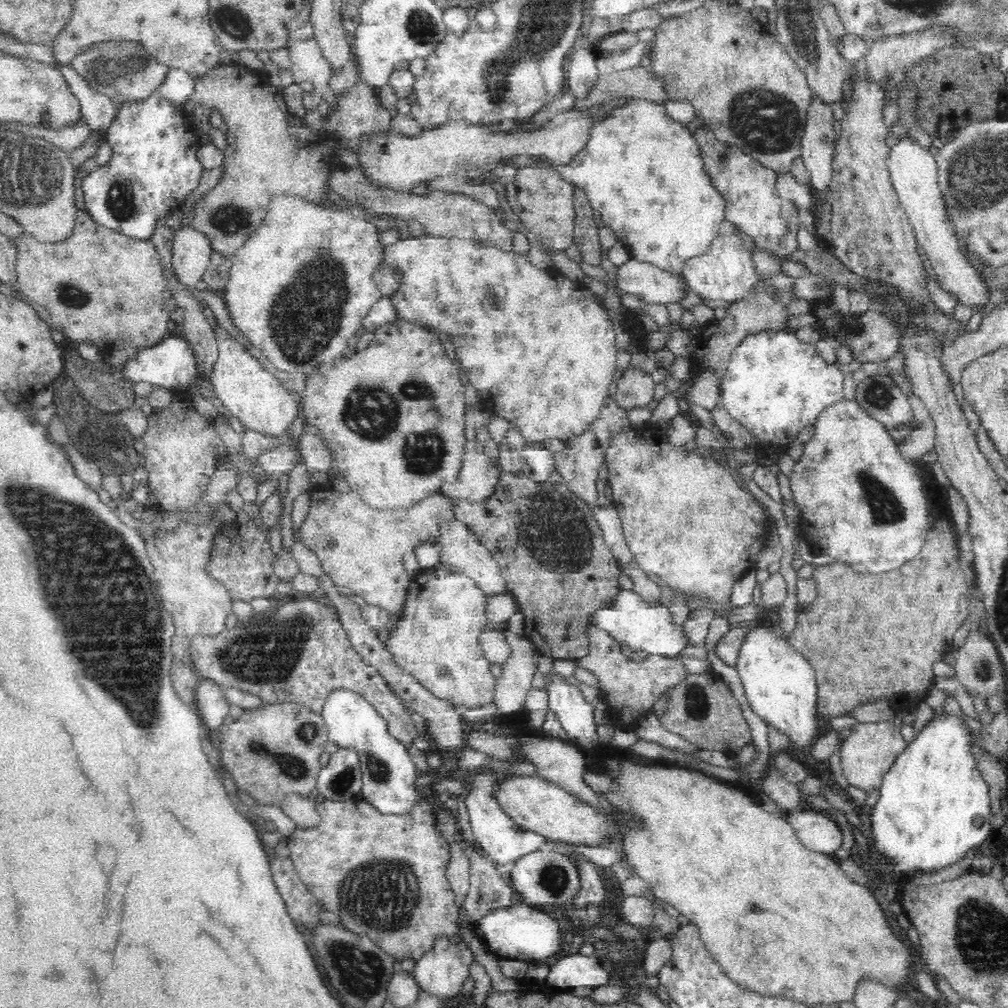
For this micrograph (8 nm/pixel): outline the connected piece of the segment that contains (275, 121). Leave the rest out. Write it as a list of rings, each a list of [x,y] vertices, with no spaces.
[[[219,64],[206,75],[196,79],[194,96],[179,105],[186,114],[192,114],[194,107],[200,103],[218,110],[223,122],[228,125],[229,132],[236,135],[236,150],[224,160],[222,177],[214,188],[200,196],[200,200],[195,204],[194,216],[189,220],[190,226],[210,239],[214,251],[221,252],[229,259],[232,259],[248,237],[263,225],[274,197],[282,194],[300,195],[310,202],[329,205],[330,201],[326,197],[328,190],[331,190],[329,180],[333,173],[341,168],[340,152],[357,154],[366,138],[387,136],[392,132],[389,109],[379,105],[376,89],[366,82],[360,81],[349,89],[335,93],[335,107],[333,110],[330,108],[330,113],[323,118],[321,127],[310,127],[304,118],[290,114],[281,88],[274,85],[263,87],[261,84],[256,72],[244,68],[243,65]]]

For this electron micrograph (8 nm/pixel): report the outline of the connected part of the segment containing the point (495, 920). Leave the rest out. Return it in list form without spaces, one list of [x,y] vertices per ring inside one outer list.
[[[516,904],[516,906],[507,906],[494,909],[492,914],[488,914],[474,921],[474,932],[486,946],[486,950],[501,959],[522,960],[530,965],[536,965],[544,959],[557,958],[566,945],[560,940],[560,928],[554,918],[550,918],[544,912],[538,912],[526,904]]]

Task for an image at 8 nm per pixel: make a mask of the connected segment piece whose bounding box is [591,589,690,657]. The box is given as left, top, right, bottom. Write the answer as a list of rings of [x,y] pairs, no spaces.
[[[622,589],[613,600],[613,604],[605,605],[593,616],[591,623],[608,631],[620,646],[628,646],[632,651],[643,650],[649,655],[674,657],[690,646],[686,625],[674,622],[670,608],[666,608],[662,602],[647,602],[633,590]]]

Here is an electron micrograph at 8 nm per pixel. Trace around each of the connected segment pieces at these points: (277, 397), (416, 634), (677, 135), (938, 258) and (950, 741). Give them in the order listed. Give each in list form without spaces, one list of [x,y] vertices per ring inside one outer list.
[[[221,327],[215,328],[219,356],[214,364],[214,372],[209,380],[213,391],[226,410],[236,416],[247,430],[263,434],[268,438],[286,437],[294,420],[300,415],[296,394],[288,391],[275,375],[266,371],[232,335]]]
[[[441,564],[416,574],[408,585],[403,616],[393,626],[386,640],[386,649],[394,655],[396,665],[416,677],[432,694],[450,701],[455,706],[474,709],[492,703],[495,697],[495,677],[490,671],[489,660],[484,658],[484,653],[477,643],[478,635],[486,629],[485,610],[488,596],[483,595],[471,578],[452,574],[451,570]]]
[[[629,97],[622,106],[608,110],[606,118],[594,121],[586,144],[569,163],[553,165],[541,160],[541,164],[554,168],[566,182],[586,193],[591,208],[600,212],[604,226],[614,231],[632,259],[678,274],[686,260],[710,250],[712,241],[721,233],[726,201],[704,170],[703,158],[692,132],[670,117],[665,103]]]
[[[902,138],[891,148],[886,163],[902,208],[913,226],[915,240],[926,252],[936,280],[940,283],[939,288],[947,292],[957,304],[985,312],[990,302],[990,289],[986,287],[981,272],[970,264],[947,221],[945,206],[937,187],[937,164],[934,155],[929,149],[918,146],[914,141]]]
[[[943,714],[940,718],[929,722],[918,734],[916,734],[914,740],[908,744],[908,748],[895,758],[894,764],[890,767],[890,770],[886,774],[883,774],[881,785],[878,788],[880,796],[876,806],[870,814],[870,822],[872,822],[872,851],[878,854],[878,858],[882,860],[884,868],[888,868],[892,872],[892,880],[896,883],[905,883],[910,881],[915,874],[919,872],[928,874],[934,874],[934,872],[940,872],[956,862],[960,862],[964,856],[968,856],[968,852],[974,850],[974,846],[980,847],[980,844],[986,840],[990,834],[990,797],[988,794],[988,785],[986,781],[979,774],[976,768],[976,761],[972,755],[971,738],[969,737],[970,729],[968,724],[963,718],[957,716],[950,716],[949,714]]]

